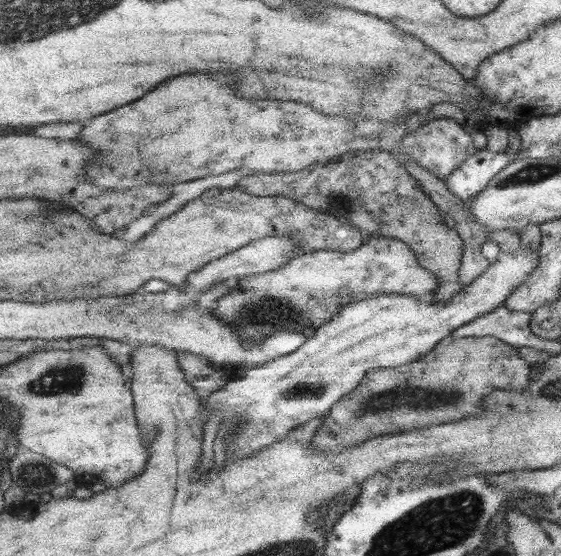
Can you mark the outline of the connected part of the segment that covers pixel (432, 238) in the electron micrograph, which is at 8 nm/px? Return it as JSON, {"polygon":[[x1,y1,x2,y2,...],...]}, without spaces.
{"polygon":[[358,150,355,157,339,156,295,173,253,173,238,181,236,187,256,196,283,196,335,216,369,236,381,235,406,242,421,264,438,277,439,287,431,296,433,302,451,299,462,290,459,281,464,239,446,224,430,194,391,152]]}

